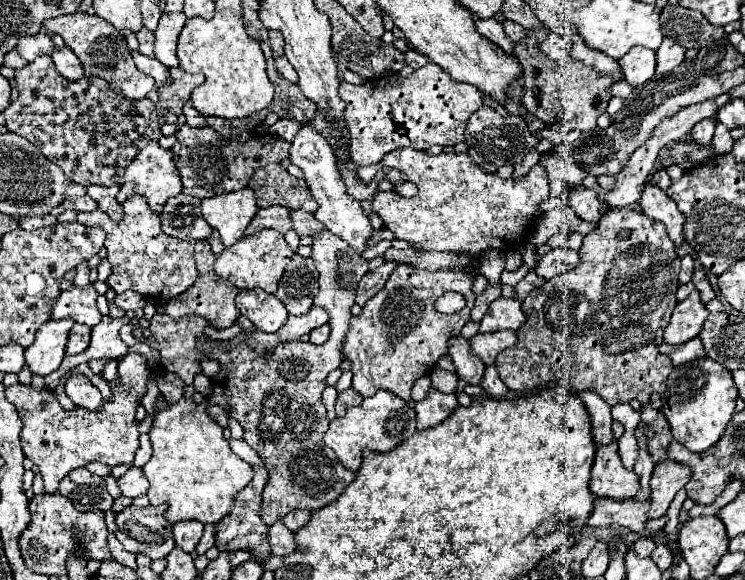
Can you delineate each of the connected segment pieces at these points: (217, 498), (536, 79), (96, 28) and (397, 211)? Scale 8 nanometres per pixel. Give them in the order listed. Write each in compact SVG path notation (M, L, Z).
M180 399L158 411L150 429L150 441L154 453L144 465L144 475L150 481L146 495L150 505L168 503L164 517L170 523L190 519L218 523L230 513L234 493L252 481L252 467L234 455L224 439L222 427L208 417L204 403L196 405L194 401Z
M518 41L514 47L514 55L522 63L522 83L524 83L524 107L538 115L550 129L556 129L560 133L568 133L572 129L588 131L596 127L598 115L606 111L606 103L610 95L606 89L610 87L612 79L594 73L592 67L582 65L576 59L570 59L566 63L550 61L544 53L540 53L536 47L526 47L524 41Z
M70 13L70 15L62 15L56 19L46 19L42 29L46 33L56 33L64 39L64 43L76 53L76 57L80 59L84 71L88 75L96 75L102 77L110 83L110 87L116 93L122 93L122 97L128 99L144 99L156 85L152 77L146 77L142 71L138 71L138 67L132 61L132 53L126 45L124 35L114 29L108 21L104 21L102 17L96 15L88 15L88 13Z
M396 149L376 165L359 167L357 174L364 183L369 184L376 173L382 169L382 165L402 171L408 177L408 181L412 181L418 187L418 193L412 199L406 199L394 191L382 191L374 197L372 209L382 217L384 225L394 233L396 239L404 239L412 243L412 249L424 253L430 251L444 251L456 255L462 253L468 255L470 259L476 259L486 249L502 249L502 251L512 249L514 245L520 245L528 239L528 233L534 229L538 217L542 215L540 203L550 195L546 171L542 165L534 165L526 177L502 179L498 177L498 173L488 173L478 165L474 165L468 153L430 155L428 151L418 151L418 149Z

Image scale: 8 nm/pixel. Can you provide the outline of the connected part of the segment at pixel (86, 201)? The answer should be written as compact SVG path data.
M88 195L68 197L66 201L62 201L62 207L64 207L64 209L74 209L74 211L94 211L94 209L98 209L96 201L90 199Z

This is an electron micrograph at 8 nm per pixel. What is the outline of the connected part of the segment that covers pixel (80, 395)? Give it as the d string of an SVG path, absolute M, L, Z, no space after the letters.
M72 375L68 381L66 381L66 387L64 387L64 393L78 405L78 407L84 407L84 409L98 409L104 399L100 395L100 391L92 385L92 381L86 377L86 375Z

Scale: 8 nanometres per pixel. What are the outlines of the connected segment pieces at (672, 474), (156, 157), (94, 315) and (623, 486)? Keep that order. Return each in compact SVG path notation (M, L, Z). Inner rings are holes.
M666 461L662 465L654 467L652 479L650 479L650 509L646 513L648 519L658 519L666 513L670 501L674 495L684 487L690 479L690 469L676 461Z
M152 141L150 145L146 145L146 149L142 149L138 153L138 157L134 157L134 161L130 161L130 165L126 167L124 173L124 183L116 195L116 199L122 203L132 195L144 195L148 199L148 205L154 213L160 213L166 199L174 197L182 191L182 183L180 183L180 175L178 169L174 165L172 153L168 149L160 149L156 141Z
M92 285L88 287L72 287L68 291L62 291L58 301L52 307L52 315L50 319L74 319L76 323L84 323L88 327L94 327L102 315L96 307L96 297L98 293L94 291Z
M618 443L596 447L594 469L590 473L590 491L598 497L610 499L632 499L638 491L638 477L634 471L622 467Z

